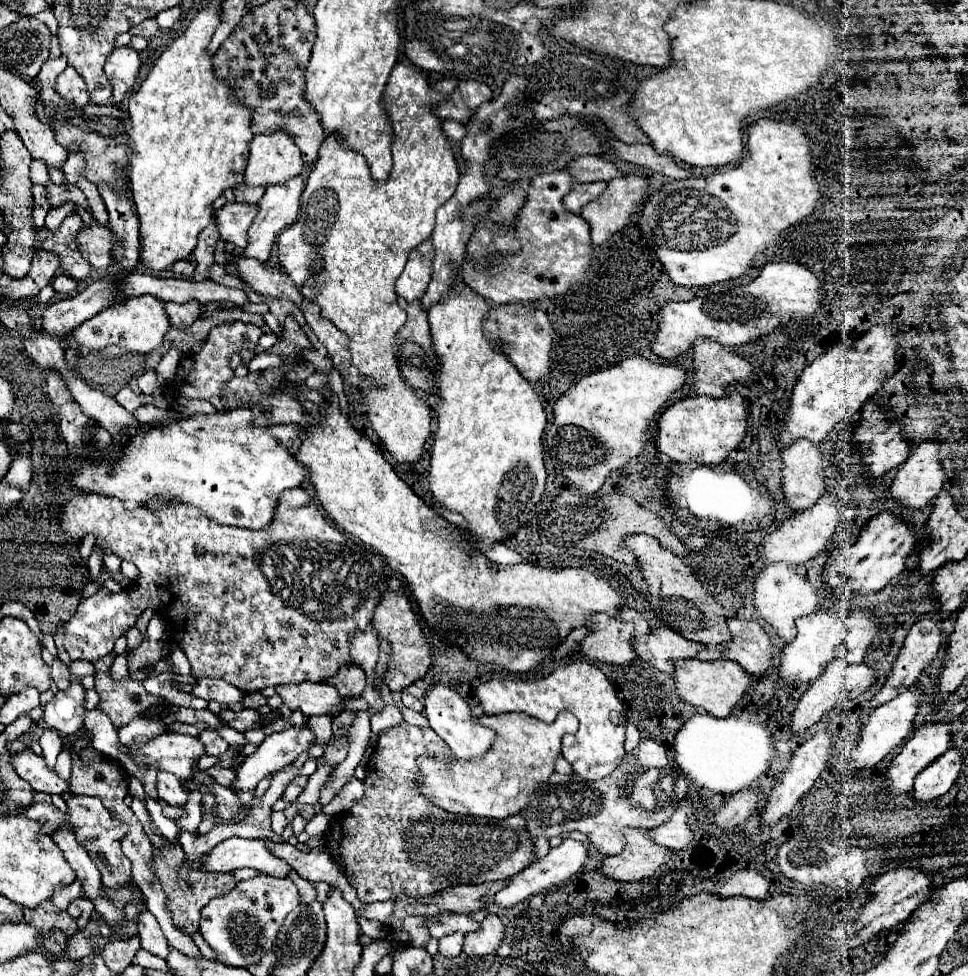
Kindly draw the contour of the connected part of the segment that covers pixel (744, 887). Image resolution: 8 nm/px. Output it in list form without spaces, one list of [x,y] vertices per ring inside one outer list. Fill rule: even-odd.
[[[744,869],[744,871],[736,871],[726,881],[718,895],[722,895],[722,897],[742,895],[742,897],[750,897],[750,899],[768,899],[770,887],[772,887],[770,879],[766,879],[764,875],[760,875],[754,869]]]

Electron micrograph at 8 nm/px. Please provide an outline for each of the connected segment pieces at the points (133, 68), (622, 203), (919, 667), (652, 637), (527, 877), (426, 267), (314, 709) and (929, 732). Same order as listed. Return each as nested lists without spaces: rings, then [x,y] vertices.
[[[130,45],[116,47],[112,51],[112,55],[108,57],[104,71],[114,87],[114,103],[116,105],[120,105],[120,101],[124,99],[124,93],[132,91],[138,69],[140,69],[140,55]]]
[[[626,175],[626,177],[620,177],[620,179],[612,179],[608,183],[608,189],[604,195],[600,195],[600,199],[588,203],[584,209],[582,209],[582,217],[590,223],[592,227],[592,243],[594,245],[600,245],[604,241],[608,241],[614,233],[618,233],[620,229],[624,229],[632,219],[634,215],[640,215],[642,211],[642,205],[646,203],[648,195],[646,195],[646,187],[648,187],[648,179],[644,177],[638,177],[638,175]]]
[[[928,613],[928,615],[924,615],[920,621],[916,621],[916,623],[912,625],[912,629],[910,629],[910,633],[908,633],[908,637],[906,637],[906,641],[904,641],[904,647],[900,649],[900,655],[896,657],[896,663],[894,663],[894,667],[892,667],[892,673],[890,673],[888,681],[886,681],[884,687],[874,695],[874,699],[870,699],[870,701],[864,705],[864,711],[862,711],[862,715],[860,715],[860,721],[866,723],[870,709],[874,709],[874,707],[878,707],[878,705],[894,699],[894,697],[900,695],[902,691],[906,691],[906,689],[910,689],[912,685],[916,685],[920,673],[926,669],[928,663],[932,663],[932,661],[936,659],[940,647],[942,647],[942,631],[940,631],[940,627],[938,627],[938,619],[936,619],[934,613]]]
[[[658,625],[652,627],[654,631],[650,635],[636,637],[634,651],[638,653],[640,659],[652,663],[658,671],[672,675],[676,661],[696,657],[700,651],[706,649],[704,645],[688,641],[666,627],[658,627]]]
[[[566,837],[562,841],[562,845],[550,849],[546,857],[538,859],[536,863],[532,863],[530,867],[526,867],[524,871],[520,871],[518,875],[514,875],[510,879],[508,887],[504,887],[502,891],[498,891],[494,897],[488,897],[486,899],[486,907],[492,907],[492,905],[496,905],[496,907],[514,907],[514,905],[522,903],[524,899],[530,899],[530,897],[534,897],[534,895],[550,889],[550,887],[556,887],[556,885],[568,881],[572,875],[576,875],[584,867],[586,859],[588,859],[588,845]]]
[[[432,241],[420,243],[408,257],[408,263],[402,271],[402,275],[396,281],[396,293],[398,297],[406,301],[422,299],[428,283],[432,281],[432,261],[434,261],[434,245]]]
[[[298,683],[298,685],[284,685],[276,687],[276,693],[282,697],[284,703],[290,705],[290,709],[300,709],[306,717],[312,715],[330,715],[336,717],[342,709],[342,703],[346,697],[338,693],[336,687],[328,683]]]
[[[938,721],[938,723],[924,723],[916,729],[916,733],[904,743],[900,755],[894,757],[894,761],[890,763],[888,771],[886,771],[886,779],[890,781],[886,785],[886,791],[892,791],[892,793],[906,793],[912,789],[914,785],[914,779],[916,775],[928,767],[934,759],[940,757],[940,751],[946,751],[950,745],[952,745],[952,723],[946,723],[946,721]]]

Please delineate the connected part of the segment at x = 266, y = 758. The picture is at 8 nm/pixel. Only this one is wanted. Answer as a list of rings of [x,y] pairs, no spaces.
[[[308,725],[302,727],[290,727],[280,733],[272,733],[264,739],[264,743],[256,749],[256,753],[248,755],[244,763],[236,769],[236,781],[234,787],[238,791],[242,789],[254,789],[266,775],[272,775],[288,765],[294,763],[294,759],[306,751],[314,743],[314,733]]]

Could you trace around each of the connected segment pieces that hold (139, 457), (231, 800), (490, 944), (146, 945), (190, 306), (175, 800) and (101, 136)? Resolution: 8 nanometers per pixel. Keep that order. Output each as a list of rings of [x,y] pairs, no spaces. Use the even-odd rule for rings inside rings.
[[[238,407],[228,413],[194,415],[164,427],[150,427],[132,437],[112,471],[108,471],[106,463],[82,463],[72,485],[88,493],[136,503],[146,503],[160,495],[198,507],[220,525],[270,527],[278,495],[302,487],[310,477],[308,469],[294,459],[306,429],[295,424],[256,427],[252,423],[252,409]]]
[[[198,773],[194,775],[192,781],[200,781],[202,785],[210,787],[210,791],[214,793],[216,797],[216,805],[218,805],[218,817],[228,821],[228,823],[244,823],[250,815],[250,807],[246,807],[244,803],[240,803],[238,795],[222,785],[218,785],[214,779],[210,779],[208,775],[204,773]]]
[[[488,915],[482,923],[482,929],[468,933],[464,939],[464,953],[470,957],[482,957],[496,953],[504,939],[504,923],[498,915]]]
[[[149,911],[141,913],[138,917],[138,935],[140,935],[140,945],[142,949],[166,959],[170,953],[168,941],[164,939],[160,925],[156,923],[156,917]]]
[[[188,301],[188,303],[166,303],[166,313],[172,319],[172,325],[178,329],[190,327],[198,315],[200,315],[202,305],[198,301]]]
[[[160,771],[156,789],[158,789],[158,797],[164,799],[168,805],[186,807],[186,803],[188,803],[188,791],[182,787],[182,783],[180,783],[180,779],[176,779],[176,775]]]
[[[58,57],[58,59],[48,59],[40,73],[38,73],[38,81],[40,81],[40,103],[36,103],[38,115],[42,121],[46,121],[48,125],[52,125],[52,129],[56,131],[56,139],[60,145],[68,147],[70,151],[74,151],[78,145],[86,157],[88,169],[84,173],[84,177],[96,185],[100,183],[116,183],[116,187],[122,187],[120,175],[116,175],[116,171],[124,171],[124,177],[128,177],[128,159],[130,159],[130,149],[128,149],[128,131],[130,131],[130,119],[128,115],[114,105],[86,105],[86,107],[76,107],[68,101],[64,101],[56,91],[54,91],[54,83],[56,83],[56,75],[60,75],[66,69],[66,59]]]

